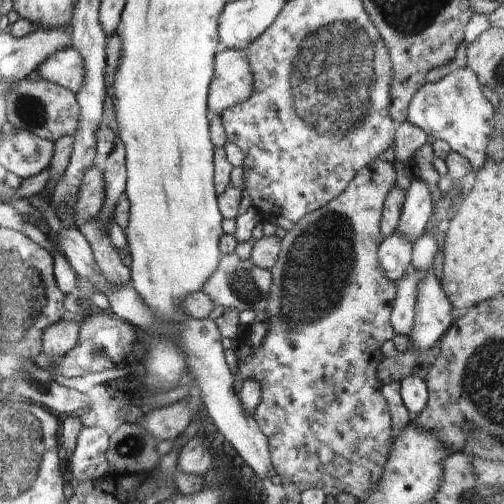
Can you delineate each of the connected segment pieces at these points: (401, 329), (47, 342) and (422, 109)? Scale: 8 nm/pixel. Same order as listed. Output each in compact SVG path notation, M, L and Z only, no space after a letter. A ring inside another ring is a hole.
M409 269L404 278L396 281L396 300L390 315L390 322L396 335L410 336L414 328L414 315L416 314L416 299L420 272Z
M67 317L48 326L43 332L43 352L52 360L58 360L79 344L80 325Z
M453 66L451 72L436 83L424 83L410 100L406 121L449 144L452 151L470 162L477 173L487 159L486 147L495 130L495 109L484 97L476 74L468 67Z

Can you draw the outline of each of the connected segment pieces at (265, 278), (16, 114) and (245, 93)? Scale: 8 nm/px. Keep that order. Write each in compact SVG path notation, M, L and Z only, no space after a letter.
M236 252L230 254L221 254L218 262L218 268L214 270L214 274L206 280L206 284L202 286L202 292L214 302L214 306L222 306L225 309L234 308L234 310L245 311L254 310L254 312L262 312L268 306L268 296L270 294L272 284L271 269L262 269L252 264L252 260L244 260L237 256Z
M22 79L10 92L6 103L7 121L15 128L30 131L54 142L64 135L73 135L79 127L78 97L71 91L48 80Z
M223 49L214 58L214 76L209 84L208 108L221 115L224 110L242 104L254 92L253 74L246 52Z

